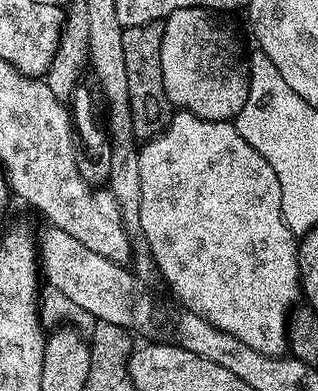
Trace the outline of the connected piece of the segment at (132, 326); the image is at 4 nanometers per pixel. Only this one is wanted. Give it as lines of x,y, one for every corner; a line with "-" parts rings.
51,226
45,229
45,232
38,236
38,268
48,286
66,294
75,305
82,306
82,310
88,312
93,321
114,323
132,334
141,332
144,338
155,337
152,336
155,332
163,330
164,323
168,320
168,312
162,305
156,304
155,294
140,281
143,279
135,271
129,270
125,265
116,264
110,258
102,258
102,254
94,254
94,250
82,246
82,242
66,234
66,230

